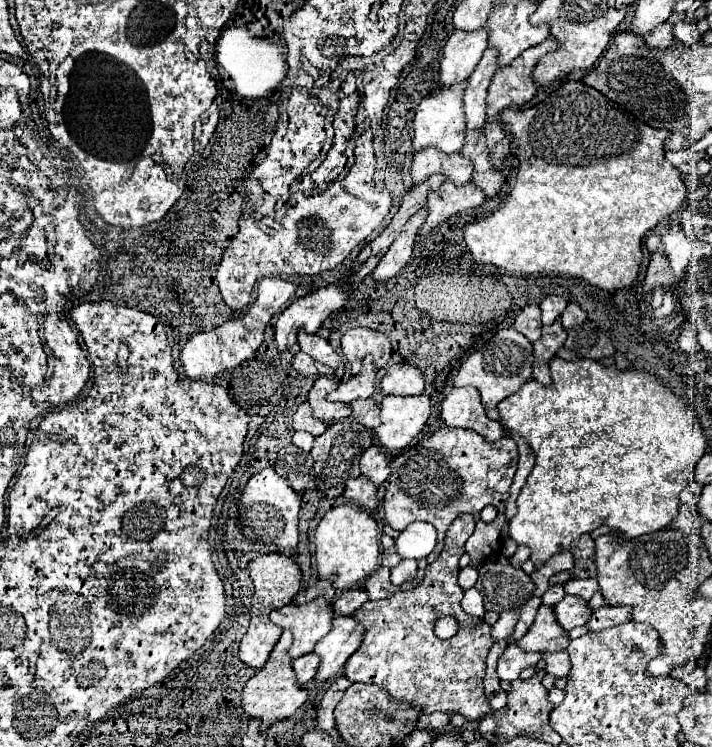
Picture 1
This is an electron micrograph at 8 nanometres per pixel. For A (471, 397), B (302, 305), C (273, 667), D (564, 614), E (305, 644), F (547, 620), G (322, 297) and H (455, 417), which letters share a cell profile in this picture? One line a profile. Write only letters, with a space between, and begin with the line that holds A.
A H
B G
C
D
E
F

